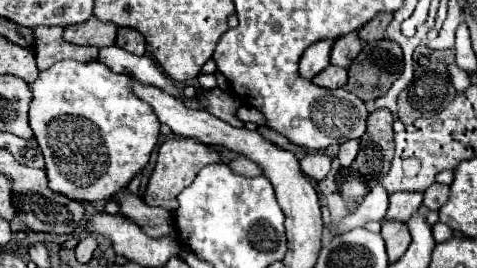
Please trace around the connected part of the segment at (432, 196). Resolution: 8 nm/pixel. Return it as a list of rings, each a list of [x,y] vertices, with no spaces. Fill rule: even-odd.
[[[435,182],[433,186],[429,186],[429,188],[425,190],[425,200],[423,200],[423,204],[425,204],[427,210],[439,210],[447,200],[449,200],[449,186]]]

